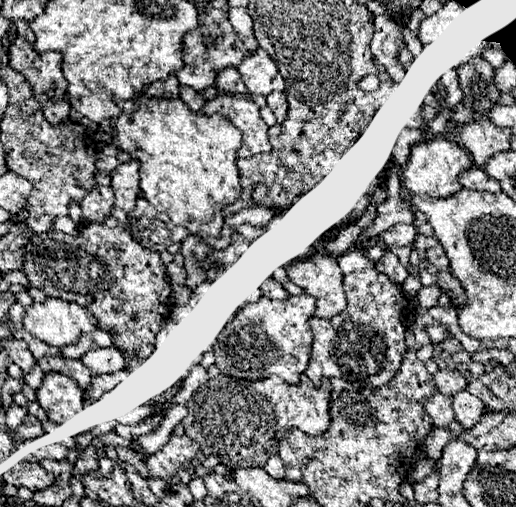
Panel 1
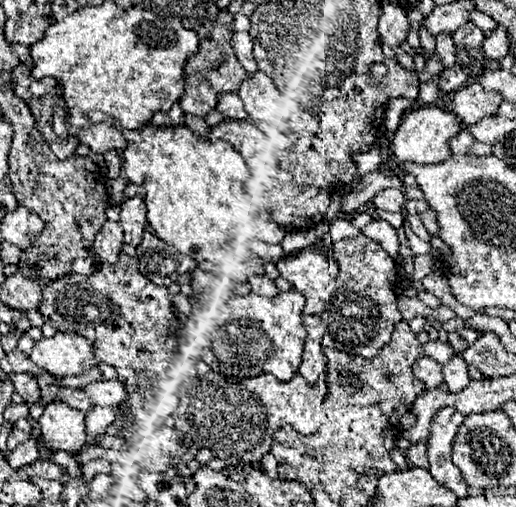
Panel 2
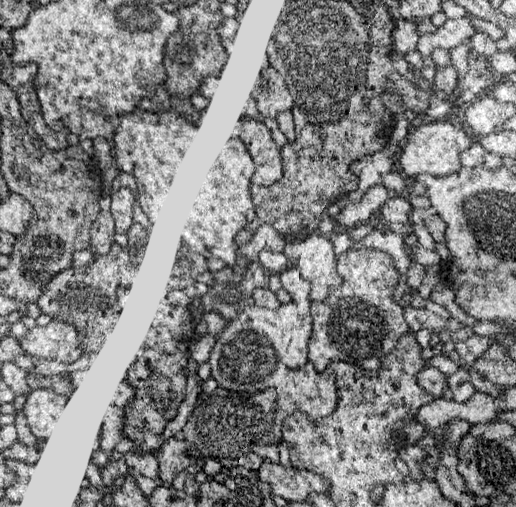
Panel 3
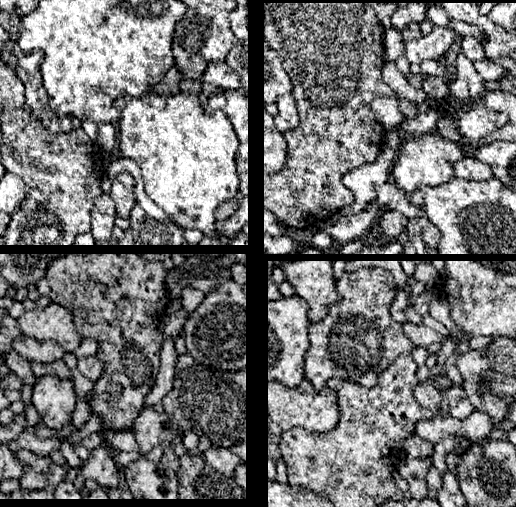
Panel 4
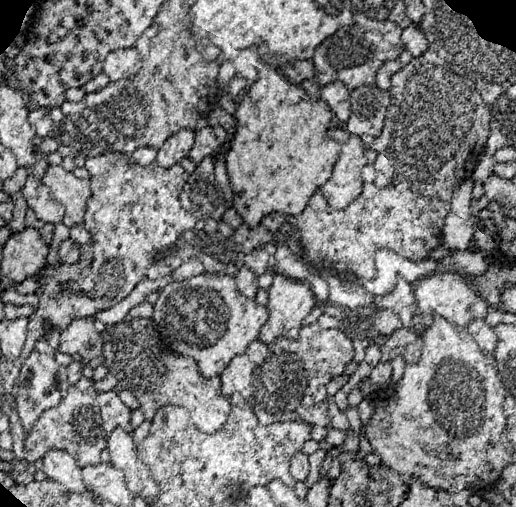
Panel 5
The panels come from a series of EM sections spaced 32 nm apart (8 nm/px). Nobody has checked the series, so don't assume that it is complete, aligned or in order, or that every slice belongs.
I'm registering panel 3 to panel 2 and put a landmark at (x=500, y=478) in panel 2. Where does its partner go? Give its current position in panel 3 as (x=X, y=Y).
(x=504, y=488)

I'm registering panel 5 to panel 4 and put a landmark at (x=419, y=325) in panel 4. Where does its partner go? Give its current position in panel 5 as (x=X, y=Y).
(x=342, y=410)

